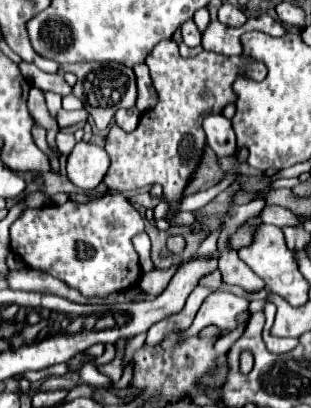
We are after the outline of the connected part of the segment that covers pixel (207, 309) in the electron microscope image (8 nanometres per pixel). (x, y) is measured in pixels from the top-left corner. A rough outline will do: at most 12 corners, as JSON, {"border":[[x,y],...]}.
{"border":[[214,292],[200,306],[184,338],[206,326],[234,330],[248,300]]}

